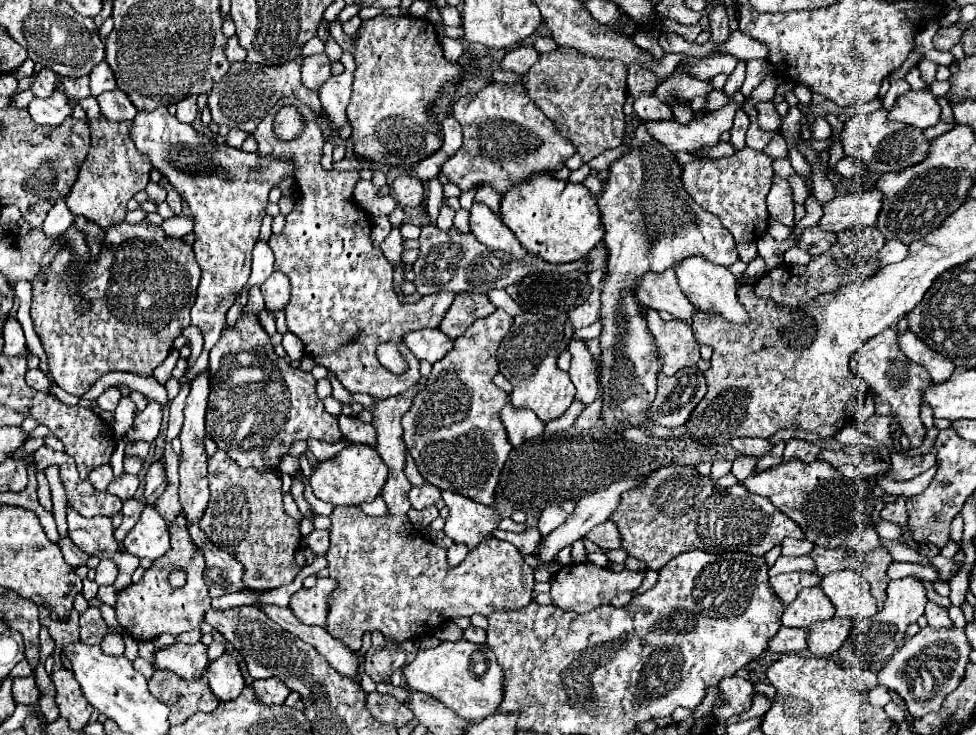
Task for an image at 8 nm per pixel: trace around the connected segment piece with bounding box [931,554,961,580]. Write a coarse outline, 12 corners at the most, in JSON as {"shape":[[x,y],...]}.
{"shape":[[941,554],[931,558],[941,580],[953,578],[959,562],[947,560]]}

